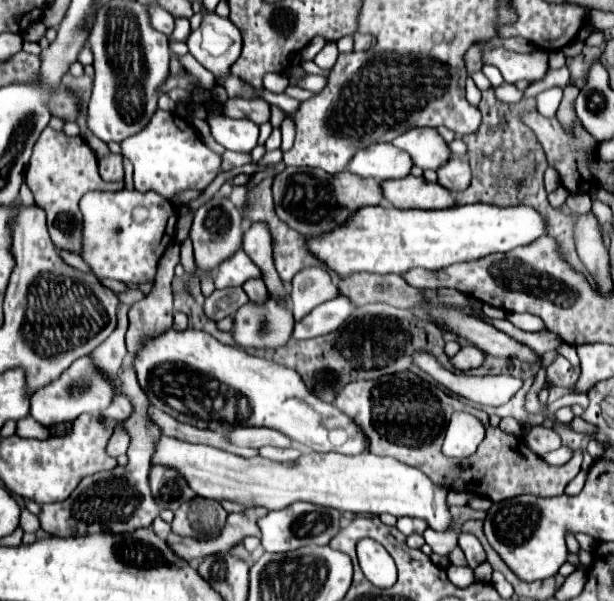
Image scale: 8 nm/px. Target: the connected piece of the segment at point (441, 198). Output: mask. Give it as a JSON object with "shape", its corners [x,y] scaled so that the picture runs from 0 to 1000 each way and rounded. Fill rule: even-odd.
{"shape":[[[668,290],[648,300],[625,300],[622,319],[642,346],[720,349],[743,339],[736,319],[720,313],[713,303],[694,303],[691,296],[678,296]]]}

